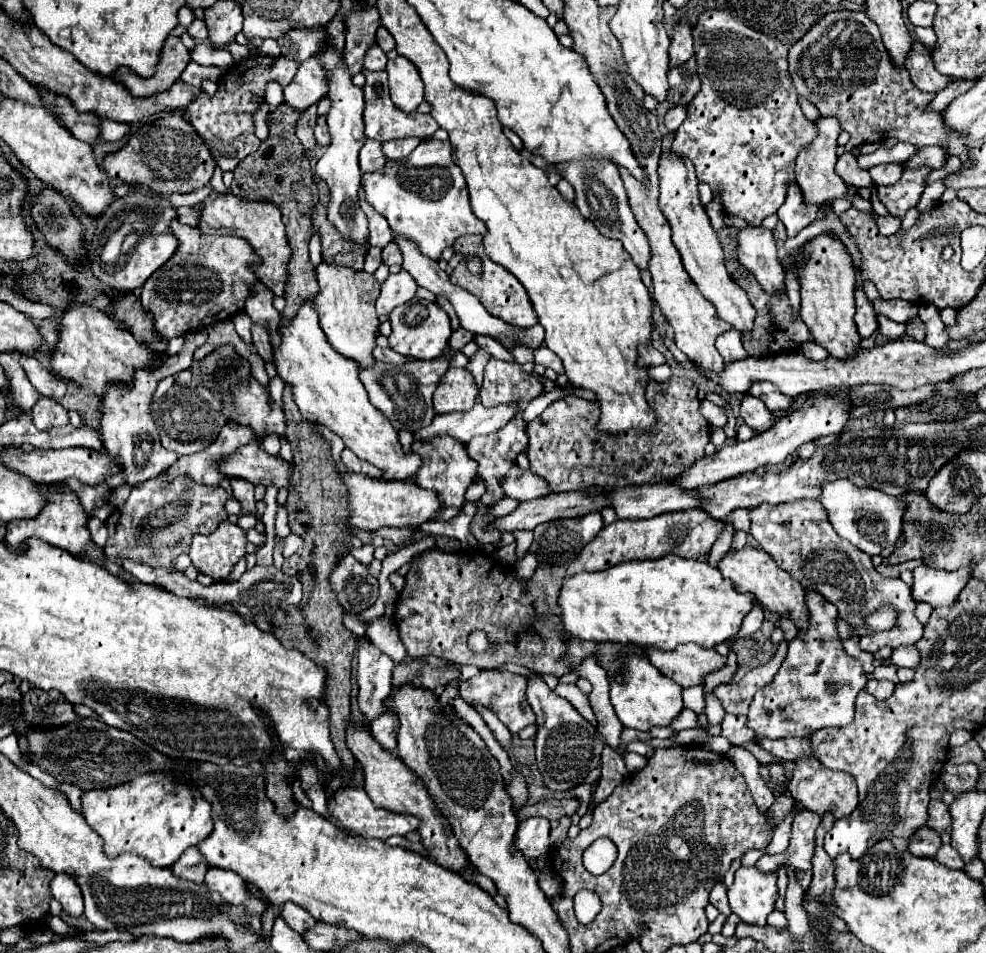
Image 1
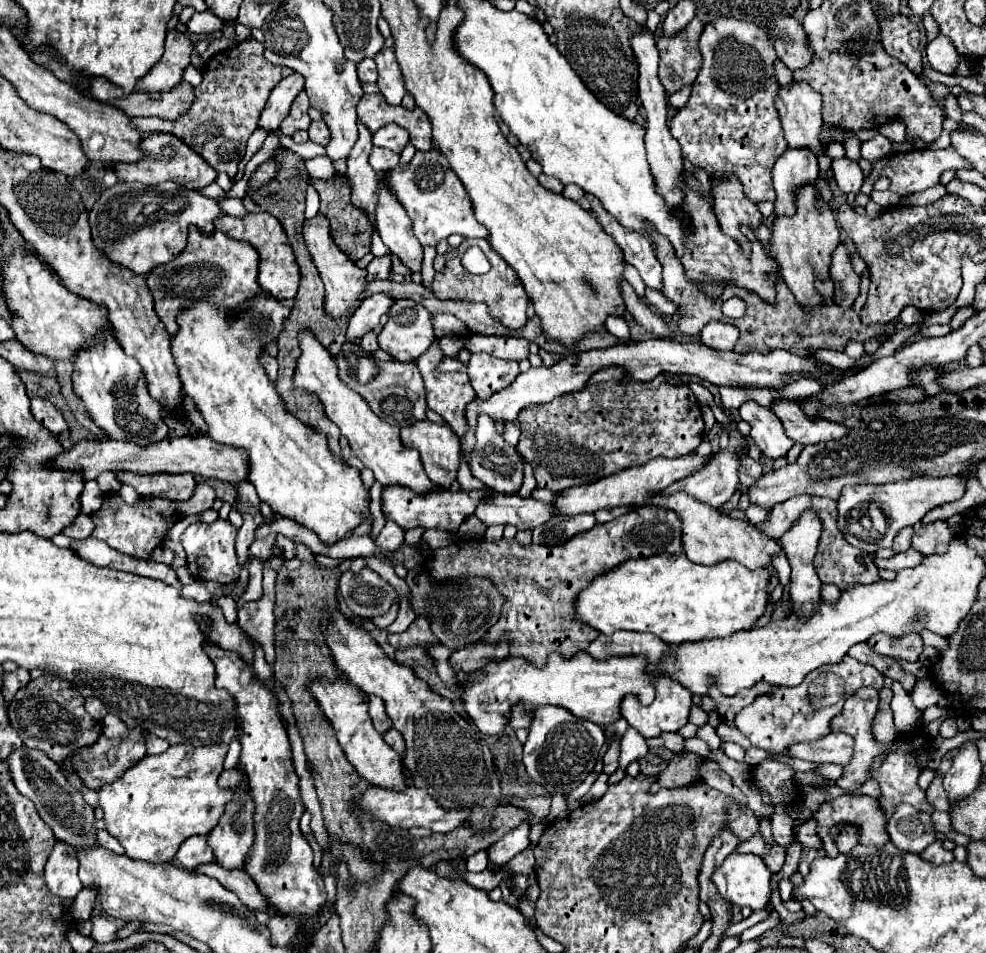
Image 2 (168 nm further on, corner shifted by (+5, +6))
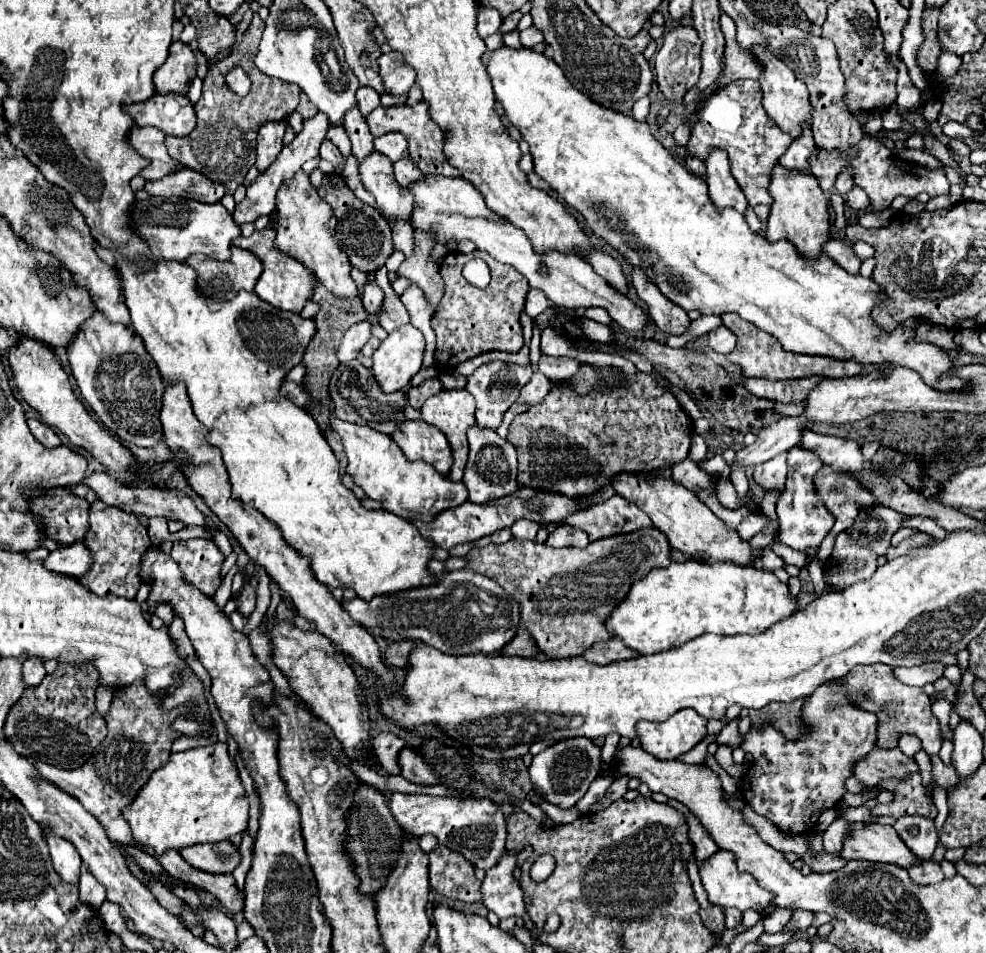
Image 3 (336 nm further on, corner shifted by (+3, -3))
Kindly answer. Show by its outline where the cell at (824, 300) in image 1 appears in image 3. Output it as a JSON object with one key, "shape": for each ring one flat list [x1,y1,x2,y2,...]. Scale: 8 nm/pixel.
{"shape":[[774,166,770,172,770,186,768,194,772,196,770,216,766,222,766,240,788,240,792,242,800,254,806,258,818,258,822,252,822,246,828,240,828,228,830,228,830,214,828,214,828,198,820,190,818,180,814,174,802,174,802,170,786,170,784,166]]}

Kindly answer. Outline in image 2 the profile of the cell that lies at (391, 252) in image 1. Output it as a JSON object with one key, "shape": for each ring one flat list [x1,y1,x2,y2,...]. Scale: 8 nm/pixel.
{"shape":[[382,255,382,257,374,257,370,261,370,265,366,267,368,271,368,281,374,279,388,279,390,277,390,265,392,265,392,255]]}

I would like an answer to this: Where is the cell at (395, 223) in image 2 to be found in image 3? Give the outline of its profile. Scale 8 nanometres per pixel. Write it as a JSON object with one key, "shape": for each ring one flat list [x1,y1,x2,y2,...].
{"shape":[[372,150,370,156,364,158,364,162,358,166,360,180,364,188,374,194,378,202,378,210,390,220,408,220,412,212,414,196,408,188,402,188,392,170,392,162,384,156]]}

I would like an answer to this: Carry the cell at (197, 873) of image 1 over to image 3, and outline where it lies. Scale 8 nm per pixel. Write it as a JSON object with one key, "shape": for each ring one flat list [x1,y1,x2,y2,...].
{"shape":[[228,840,216,844,194,844,180,850,182,858,204,872,210,874,232,874,234,868,240,864,238,846]]}

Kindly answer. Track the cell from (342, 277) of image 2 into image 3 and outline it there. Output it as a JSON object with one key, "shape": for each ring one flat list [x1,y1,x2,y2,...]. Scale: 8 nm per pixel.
{"shape":[[298,170,294,174,294,178,286,180,276,196,276,218,274,218,274,230,276,230,276,248,292,258,296,258,300,264,308,266,316,278,338,298,354,298,358,296,358,288,354,284,354,280,350,278,350,262,346,258,346,254,342,252,342,248,336,242,336,220,332,218,332,210,326,202,322,202,322,198,318,196,318,192,314,190,314,186,310,184,308,176]]}

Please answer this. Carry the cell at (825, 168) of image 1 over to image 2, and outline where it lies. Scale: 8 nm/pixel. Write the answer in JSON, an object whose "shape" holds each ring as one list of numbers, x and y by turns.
{"shape":[[794,81,792,87,780,87,776,109,782,119,788,149,808,149,816,157,824,153,818,135,822,121,822,95,812,91,804,81]]}

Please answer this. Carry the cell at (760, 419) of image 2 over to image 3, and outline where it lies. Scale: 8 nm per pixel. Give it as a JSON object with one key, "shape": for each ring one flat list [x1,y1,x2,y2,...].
{"shape":[[780,454,778,458,772,458,764,464,754,466,752,480,764,490,764,492,778,492,782,494,786,488,786,454]]}

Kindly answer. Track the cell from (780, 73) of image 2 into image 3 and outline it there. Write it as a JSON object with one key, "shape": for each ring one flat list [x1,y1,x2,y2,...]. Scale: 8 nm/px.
{"shape":[[721,10,722,32,724,32,724,38,726,38,726,48,724,48,724,56,726,56,726,62,724,62,724,70,720,74,722,78,722,84,730,84,730,82,736,82,736,80,744,80,744,78,760,78,762,74,762,68,758,64,758,60,744,48,738,46,736,42,736,24,734,20,730,20,726,13]]}

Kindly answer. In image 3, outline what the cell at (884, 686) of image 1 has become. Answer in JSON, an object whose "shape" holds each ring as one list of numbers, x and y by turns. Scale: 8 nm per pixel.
{"shape":[[874,746,872,752,854,766,856,778,868,786,878,786,890,778,906,778,914,772,920,772,918,764,914,758,904,756,900,748,882,750]]}

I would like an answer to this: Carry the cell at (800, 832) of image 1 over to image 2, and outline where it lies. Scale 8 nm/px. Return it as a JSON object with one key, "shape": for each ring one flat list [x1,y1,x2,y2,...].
{"shape":[[808,819,794,829,794,839,802,845,802,849,820,849,820,839,816,837,816,821]]}

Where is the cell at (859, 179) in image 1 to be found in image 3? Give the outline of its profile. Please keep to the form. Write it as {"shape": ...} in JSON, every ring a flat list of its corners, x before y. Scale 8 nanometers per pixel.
{"shape":[[852,188,848,194,846,194,846,206,850,206,852,210,856,212,862,212,870,206,870,200,866,198,866,194,862,194,862,190,858,188]]}

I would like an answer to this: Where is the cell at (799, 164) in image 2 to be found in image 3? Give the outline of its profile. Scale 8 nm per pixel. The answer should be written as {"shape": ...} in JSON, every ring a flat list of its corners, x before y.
{"shape":[[806,126,806,130,802,130,802,138,792,140,792,144,788,146,788,150,782,154,780,164,784,168,794,168,794,170,806,170,808,164,808,156,816,150,814,146,814,138,812,138,812,130,810,126]]}

